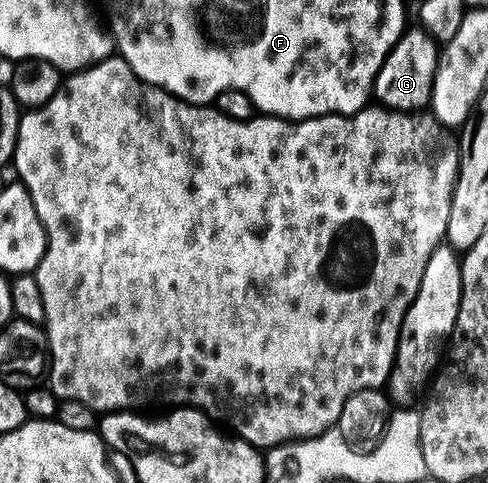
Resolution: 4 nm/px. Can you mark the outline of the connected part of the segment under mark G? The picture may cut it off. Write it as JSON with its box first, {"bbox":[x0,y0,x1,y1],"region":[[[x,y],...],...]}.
{"bbox":[373,26,439,112],"region":[[[411,26],[402,32],[400,41],[396,41],[388,53],[374,82],[373,98],[392,111],[421,112],[429,108],[434,80],[438,77],[439,60],[439,44],[421,26]]]}

